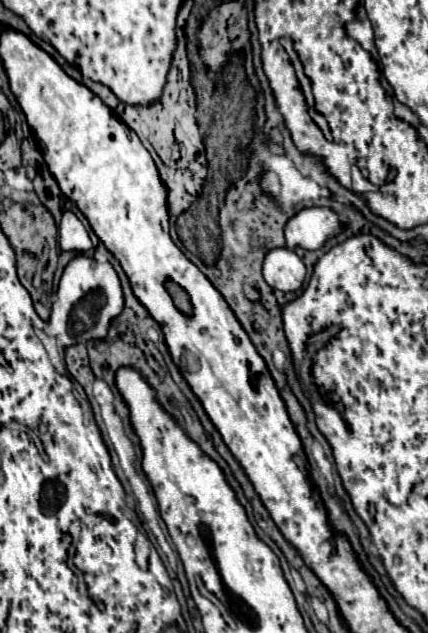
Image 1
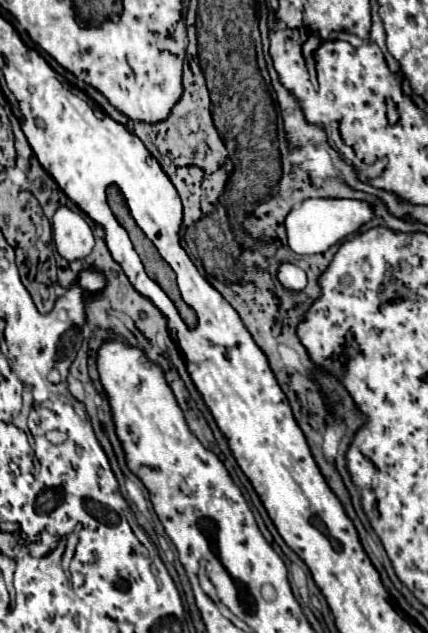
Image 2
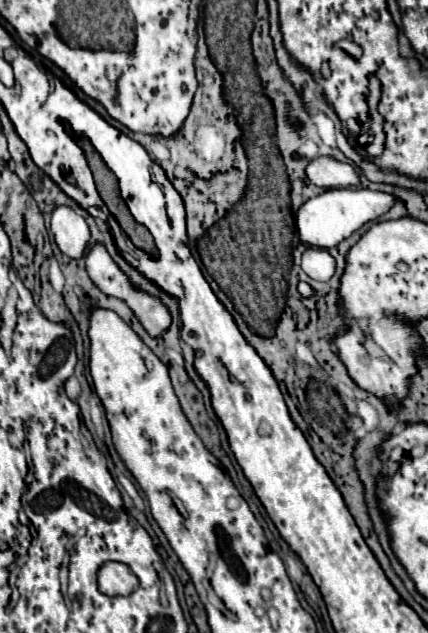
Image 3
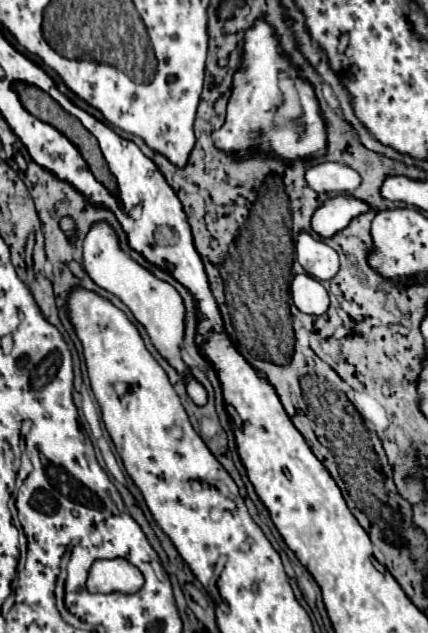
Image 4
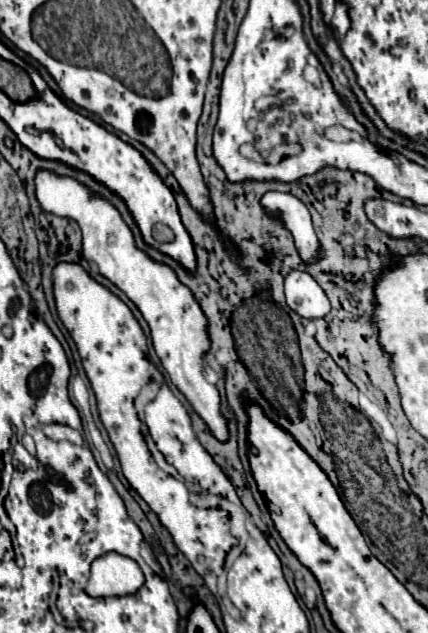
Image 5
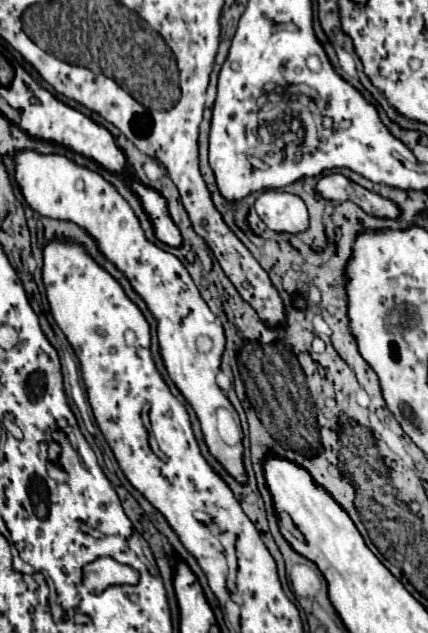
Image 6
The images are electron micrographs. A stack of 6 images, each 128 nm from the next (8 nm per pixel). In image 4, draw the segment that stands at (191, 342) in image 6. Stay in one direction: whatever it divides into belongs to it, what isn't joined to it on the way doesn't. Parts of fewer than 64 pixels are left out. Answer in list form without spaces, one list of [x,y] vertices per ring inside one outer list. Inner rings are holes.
[[[104,222],[94,224],[88,232],[88,236],[84,238],[84,270],[96,286],[118,296],[130,308],[134,318],[146,328],[154,348],[184,376],[186,390],[188,390],[188,396],[192,398],[192,402],[198,406],[206,404],[206,390],[190,376],[188,366],[180,358],[180,344],[182,344],[182,336],[184,336],[184,306],[182,306],[180,294],[170,284],[158,280],[148,270],[144,270],[138,262],[134,262],[130,256],[126,256],[118,248],[118,238],[116,238],[114,230]]]

